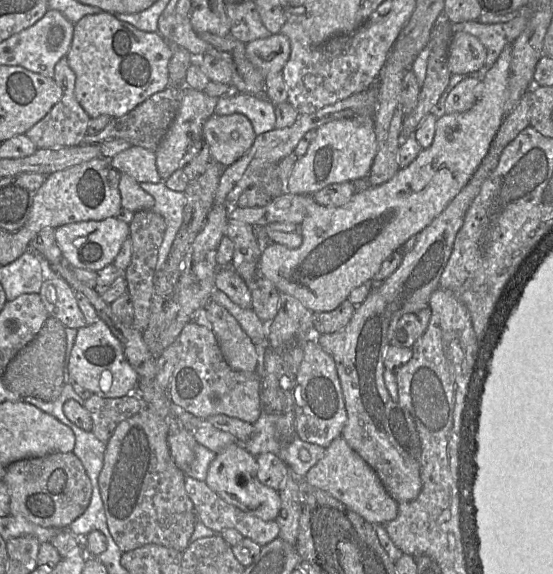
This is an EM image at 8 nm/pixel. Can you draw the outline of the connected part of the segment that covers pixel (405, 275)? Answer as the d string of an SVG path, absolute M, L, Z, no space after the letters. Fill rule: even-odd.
M523 96L516 107L503 119L495 137L493 138L488 153L483 158L477 170L468 184L455 196L448 206L427 227L417 234L417 242L413 249L403 256L397 270L382 283L372 287L369 295L358 306L355 306L353 316L349 323L341 330L321 334L317 337L317 343L335 361L337 374L340 380L347 421L341 433L348 445L376 472L381 483L389 495L398 503L406 503L415 500L422 488L420 477L421 467L421 443L414 422L410 415L394 402L385 386L383 374L385 372L384 355L388 343L387 331L394 317L427 308L431 294L440 287L440 278L451 256L455 237L460 230L465 215L479 194L483 183L496 168L499 157L504 148L516 136L530 124L530 98Z

